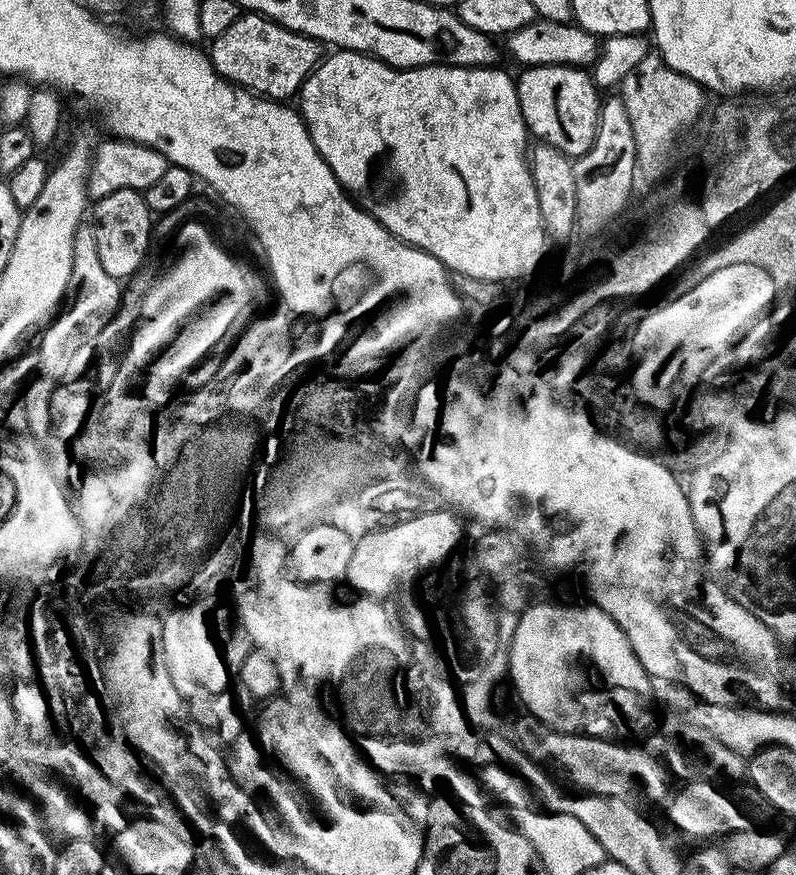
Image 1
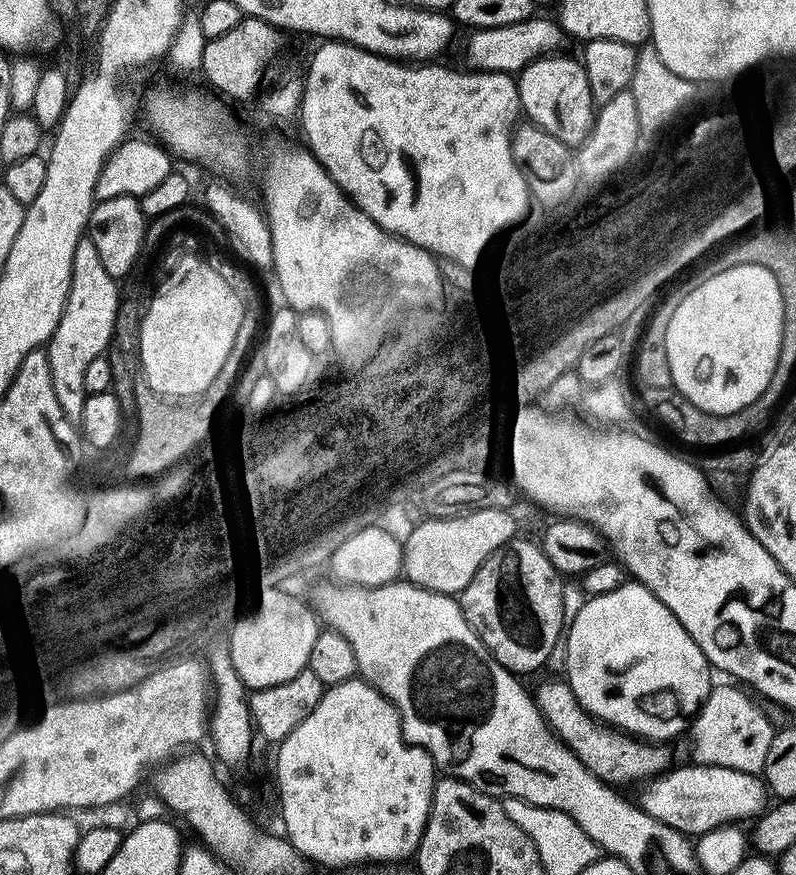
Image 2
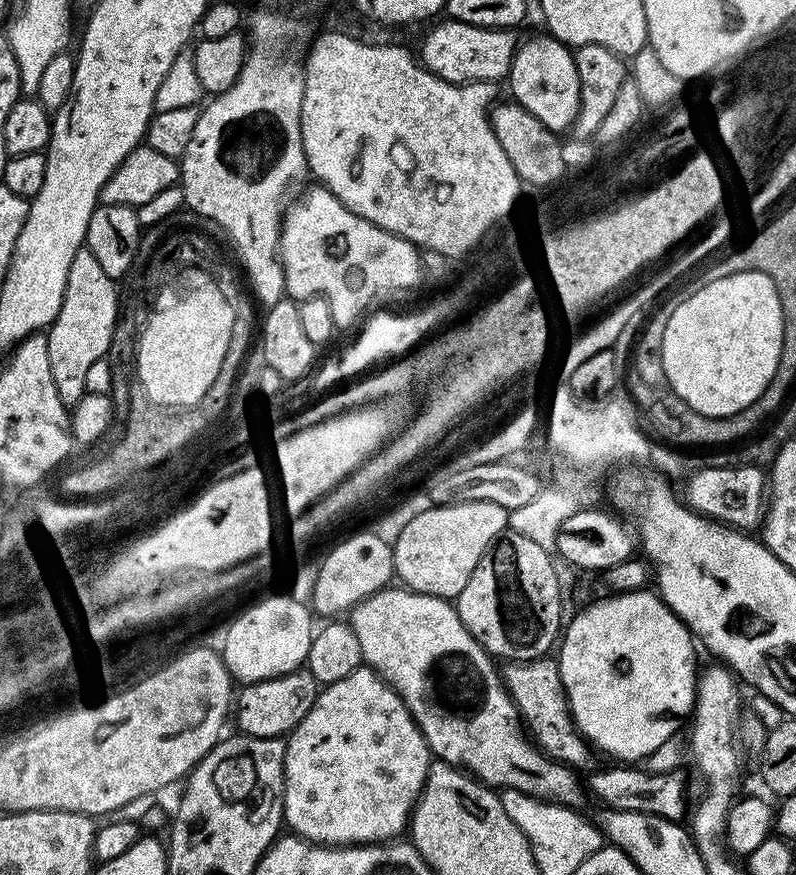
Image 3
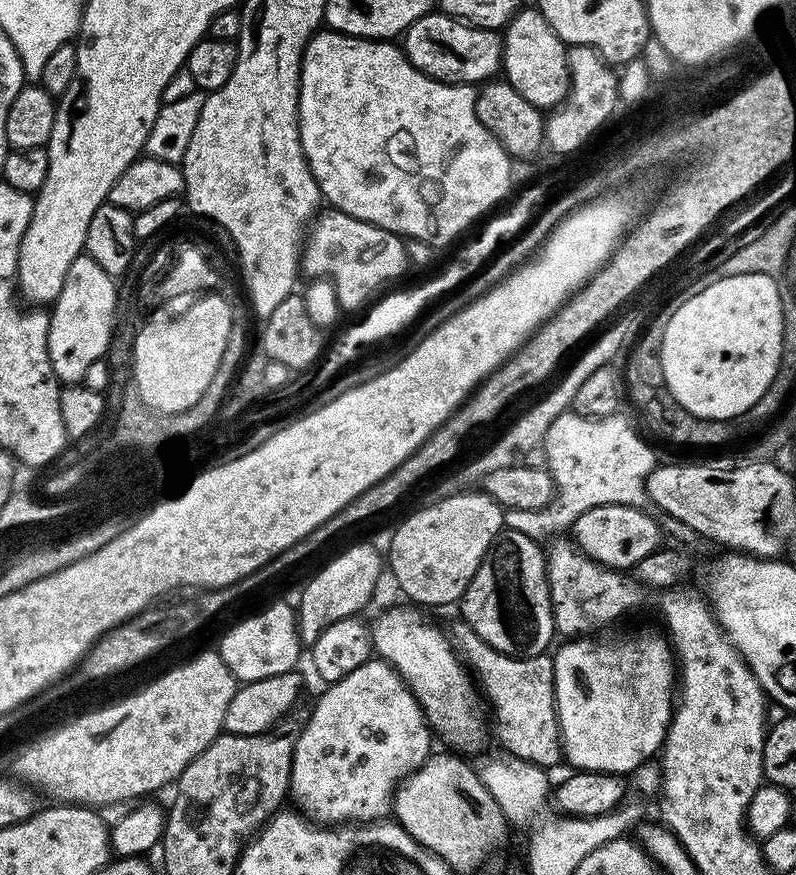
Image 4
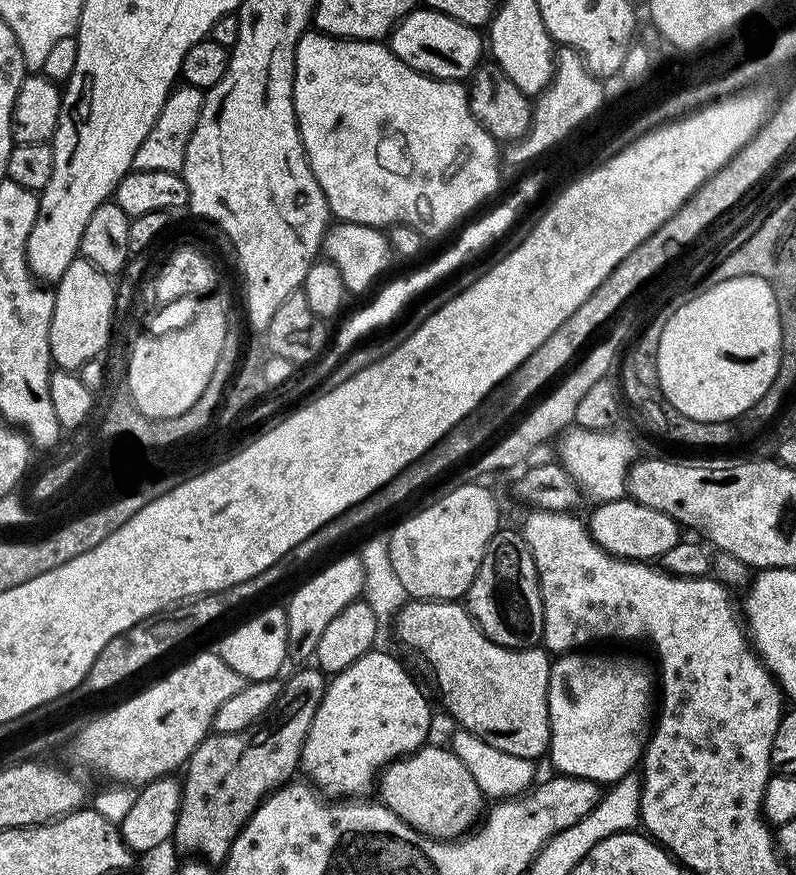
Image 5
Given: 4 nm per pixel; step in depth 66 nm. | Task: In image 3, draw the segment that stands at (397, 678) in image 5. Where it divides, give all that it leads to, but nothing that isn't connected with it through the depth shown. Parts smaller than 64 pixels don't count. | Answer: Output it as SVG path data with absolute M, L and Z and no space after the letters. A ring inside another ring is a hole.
M361 666L353 670L352 673L346 678L342 678L340 681L336 681L333 684L327 685L321 691L320 695L316 698L316 705L312 707L310 710L310 714L306 714L306 718L302 718L302 722L300 725L290 733L287 737L286 743L288 745L288 749L286 750L286 758L284 759L284 822L285 825L295 835L306 839L311 840L313 844L323 844L325 846L351 846L354 844L371 844L373 842L392 842L397 839L396 836L400 831L407 829L409 827L410 821L412 819L412 810L416 807L416 802L420 798L420 791L424 788L424 783L426 782L426 778L428 777L428 770L432 767L434 763L434 757L432 754L432 749L428 747L428 743L426 742L426 738L422 733L420 733L420 727L414 722L414 718L410 714L410 710L404 704L404 699L399 696L391 686L384 681L383 678L379 676L373 669L367 666Z

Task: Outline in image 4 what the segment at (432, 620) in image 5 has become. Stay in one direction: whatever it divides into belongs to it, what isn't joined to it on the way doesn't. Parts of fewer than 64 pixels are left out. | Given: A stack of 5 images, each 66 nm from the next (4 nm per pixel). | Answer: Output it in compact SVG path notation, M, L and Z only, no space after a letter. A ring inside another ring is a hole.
M457 622L452 632L450 628L450 639L453 648L466 661L482 689L483 699L490 709L490 728L494 740L496 736L497 742L510 755L528 764L552 768L556 763L561 763L552 656L507 656L482 642L474 629L463 622Z

